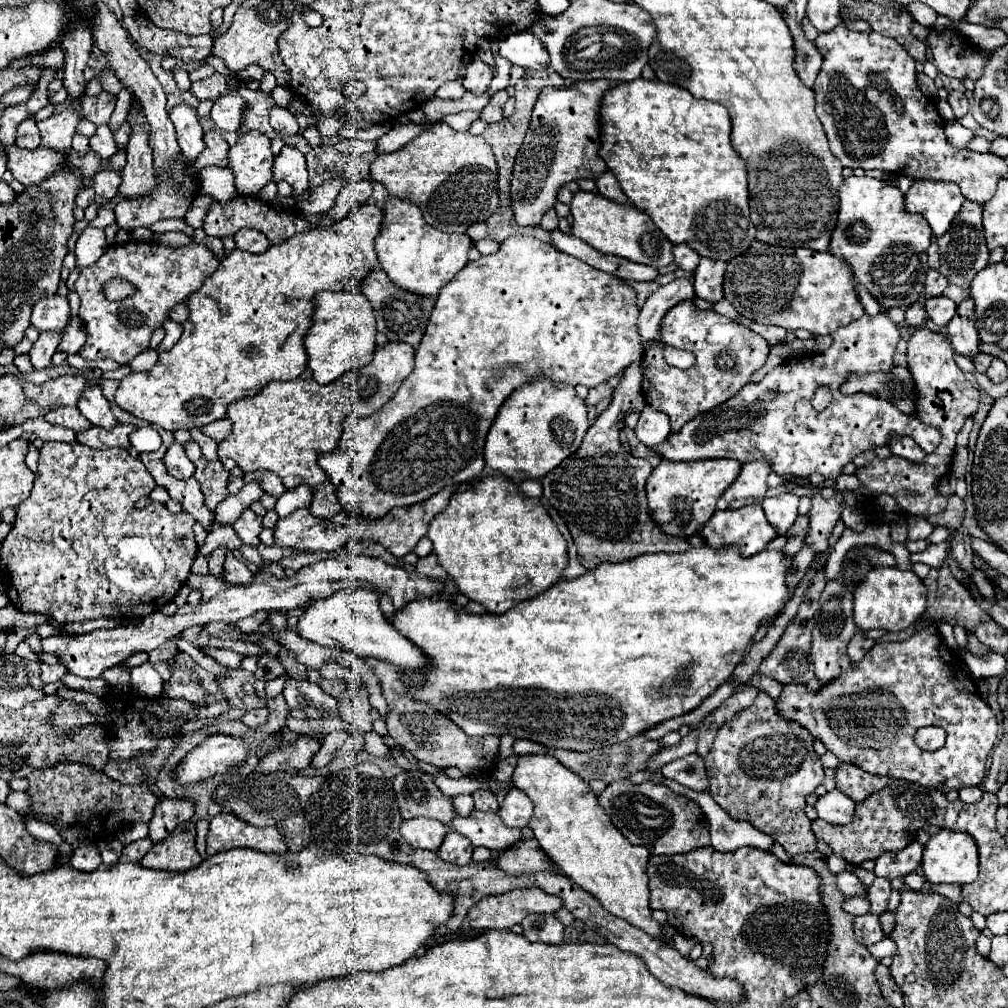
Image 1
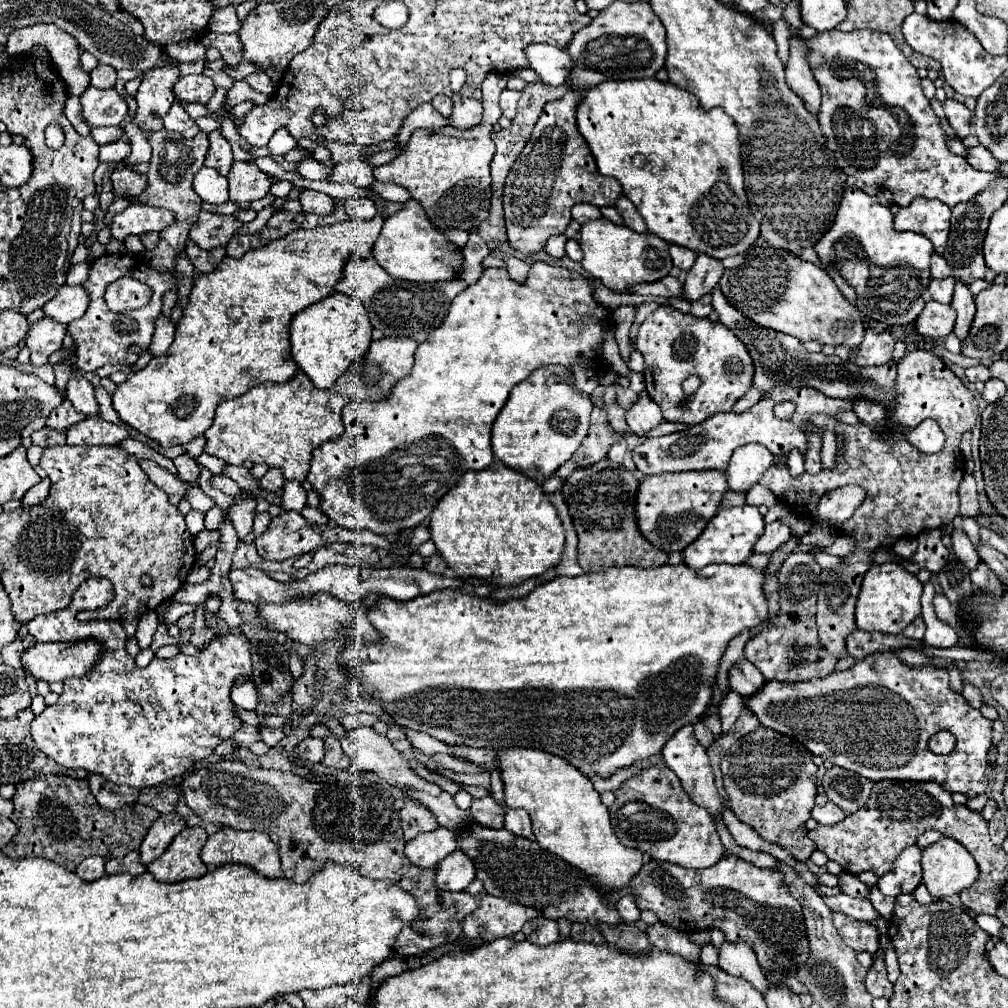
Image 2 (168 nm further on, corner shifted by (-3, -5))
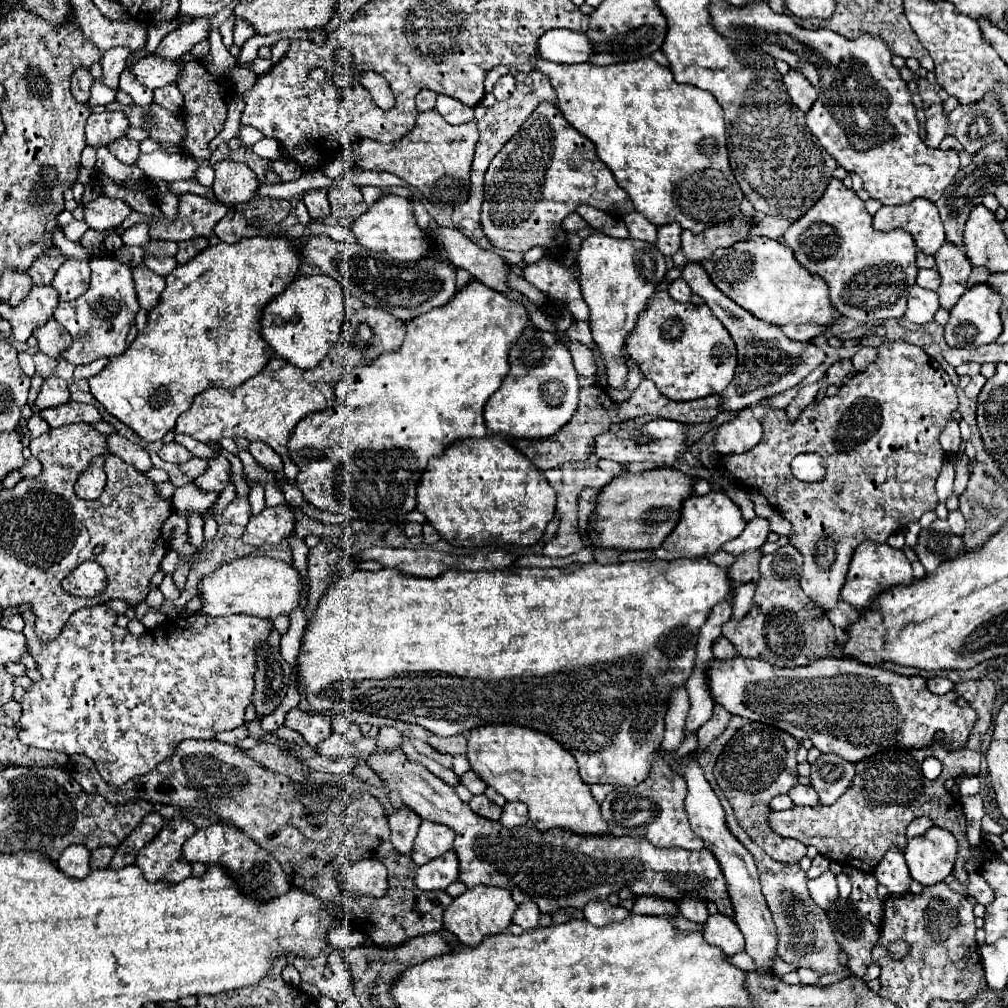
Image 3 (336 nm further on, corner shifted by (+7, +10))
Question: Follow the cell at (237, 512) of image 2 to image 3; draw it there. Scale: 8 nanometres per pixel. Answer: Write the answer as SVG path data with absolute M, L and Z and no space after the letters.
M222 455L208 459L208 469L194 479L194 485L202 491L222 491L230 477L230 461Z

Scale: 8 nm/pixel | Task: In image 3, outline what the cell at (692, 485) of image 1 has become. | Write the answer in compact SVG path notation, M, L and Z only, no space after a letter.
M674 469L644 473L622 473L614 477L598 495L594 517L590 517L590 541L608 549L644 551L658 549L680 519L682 499L692 495L692 479Z

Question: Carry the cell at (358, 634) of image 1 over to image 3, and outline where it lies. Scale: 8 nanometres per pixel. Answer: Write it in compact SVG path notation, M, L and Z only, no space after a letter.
M242 557L222 563L216 571L206 575L196 589L202 601L202 611L212 617L244 613L272 621L278 615L288 615L294 607L298 607L302 583L292 565L284 561L270 557Z

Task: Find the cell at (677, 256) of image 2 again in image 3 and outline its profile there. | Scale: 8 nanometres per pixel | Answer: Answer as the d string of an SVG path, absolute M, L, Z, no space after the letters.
M668 223L668 225L658 227L658 243L656 243L656 247L664 255L674 255L680 249L680 233L682 233L682 227L678 223Z

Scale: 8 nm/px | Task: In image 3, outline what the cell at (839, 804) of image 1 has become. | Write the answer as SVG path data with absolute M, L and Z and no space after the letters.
M794 785L794 789L790 789L788 795L794 801L794 805L818 805L818 795L810 785Z

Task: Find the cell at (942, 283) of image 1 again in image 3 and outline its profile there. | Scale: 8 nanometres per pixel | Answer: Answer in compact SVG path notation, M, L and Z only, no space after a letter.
M920 269L916 281L918 281L920 287L930 289L930 291L936 291L938 285L940 285L940 275L938 275L936 269Z

